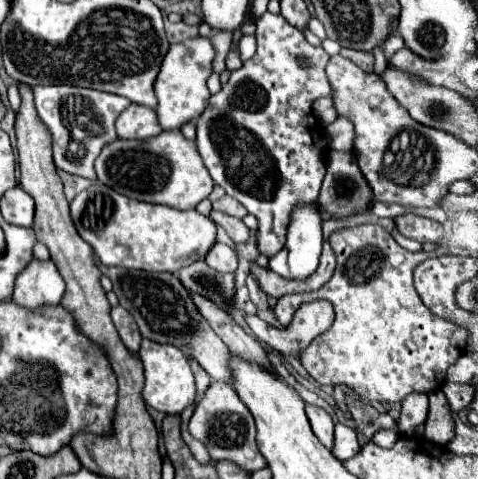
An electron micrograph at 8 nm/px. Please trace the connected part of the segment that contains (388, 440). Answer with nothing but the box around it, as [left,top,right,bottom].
[370,429,398,449]

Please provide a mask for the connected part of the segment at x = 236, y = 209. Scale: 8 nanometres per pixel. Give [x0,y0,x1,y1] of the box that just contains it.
[212,195,248,219]

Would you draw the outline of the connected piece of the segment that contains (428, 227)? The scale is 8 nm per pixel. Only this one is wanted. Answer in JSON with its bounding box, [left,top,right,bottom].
[394,215,444,243]

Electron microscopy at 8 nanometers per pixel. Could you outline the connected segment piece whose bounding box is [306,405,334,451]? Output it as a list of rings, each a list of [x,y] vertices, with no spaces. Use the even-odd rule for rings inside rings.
[[[306,405],[306,413],[308,413],[308,419],[312,423],[312,429],[316,433],[316,437],[320,439],[320,443],[332,451],[334,449],[334,423],[330,419],[330,415],[320,409],[320,407],[312,407],[312,405]]]

